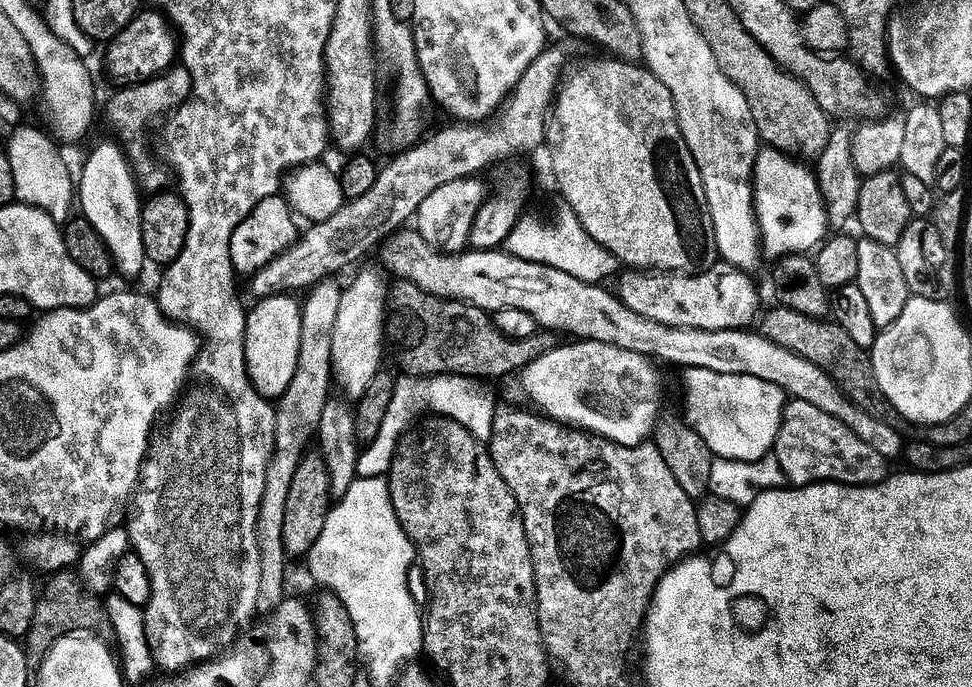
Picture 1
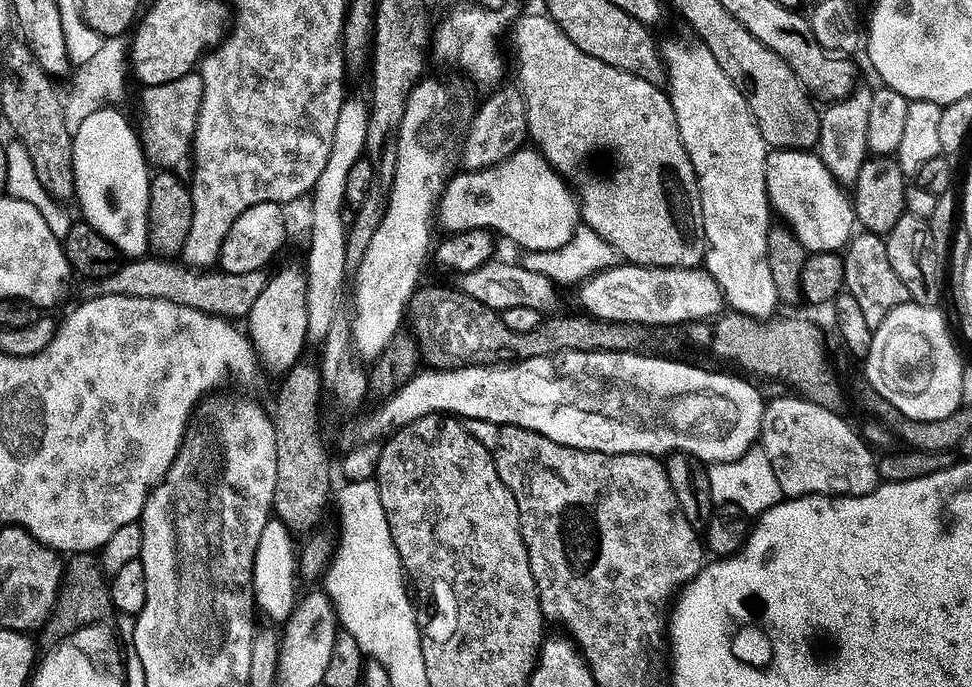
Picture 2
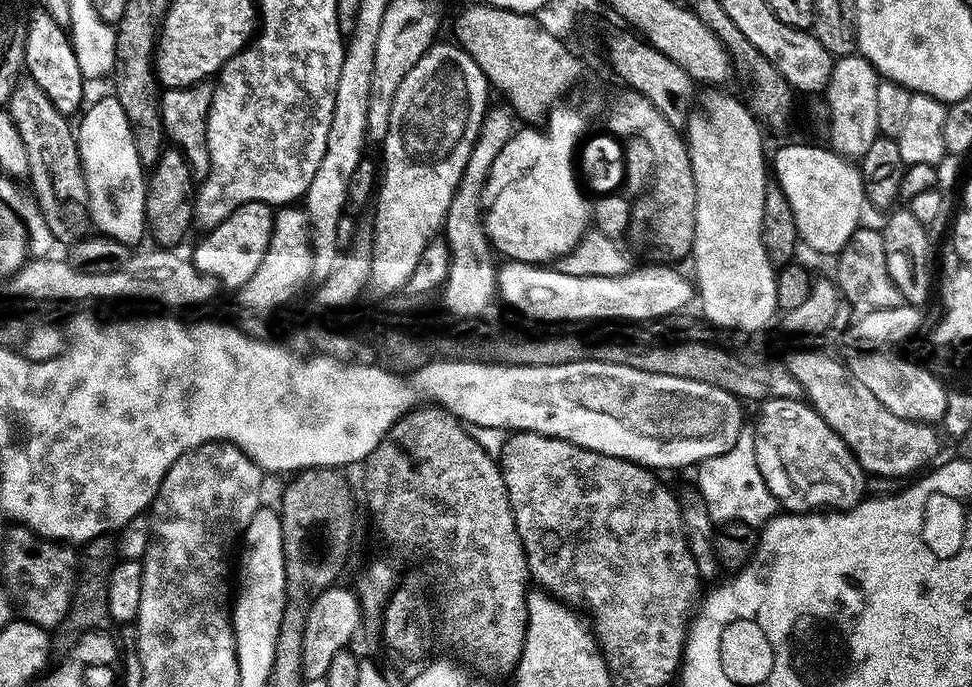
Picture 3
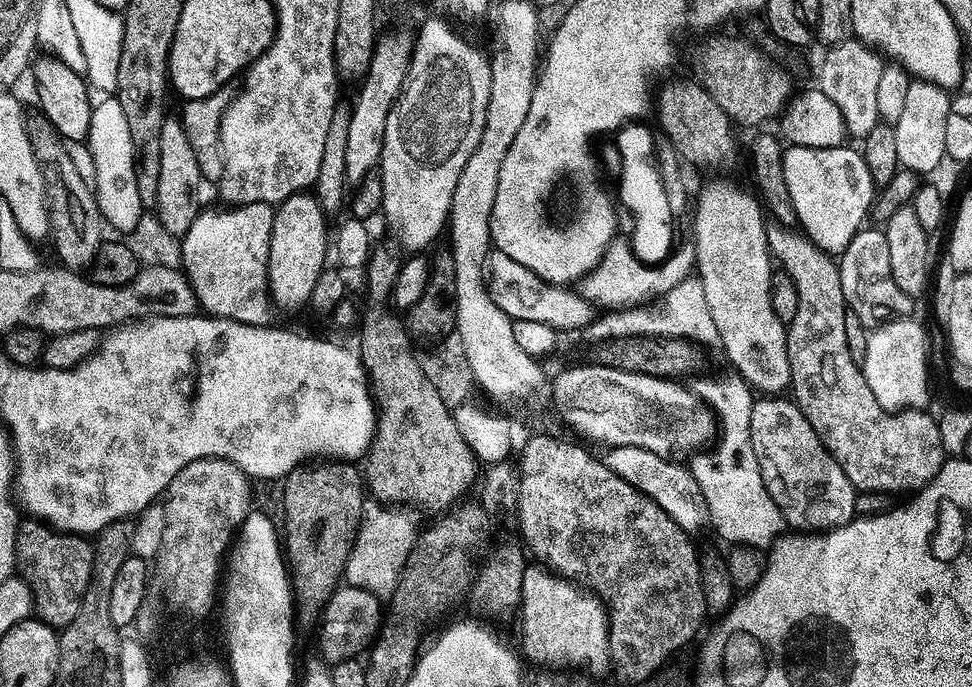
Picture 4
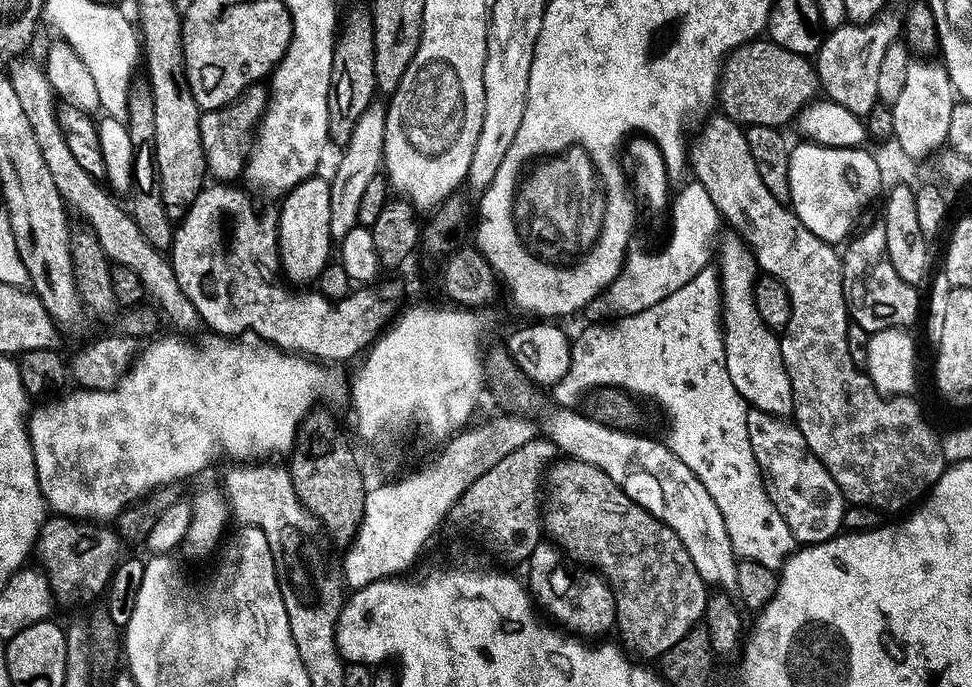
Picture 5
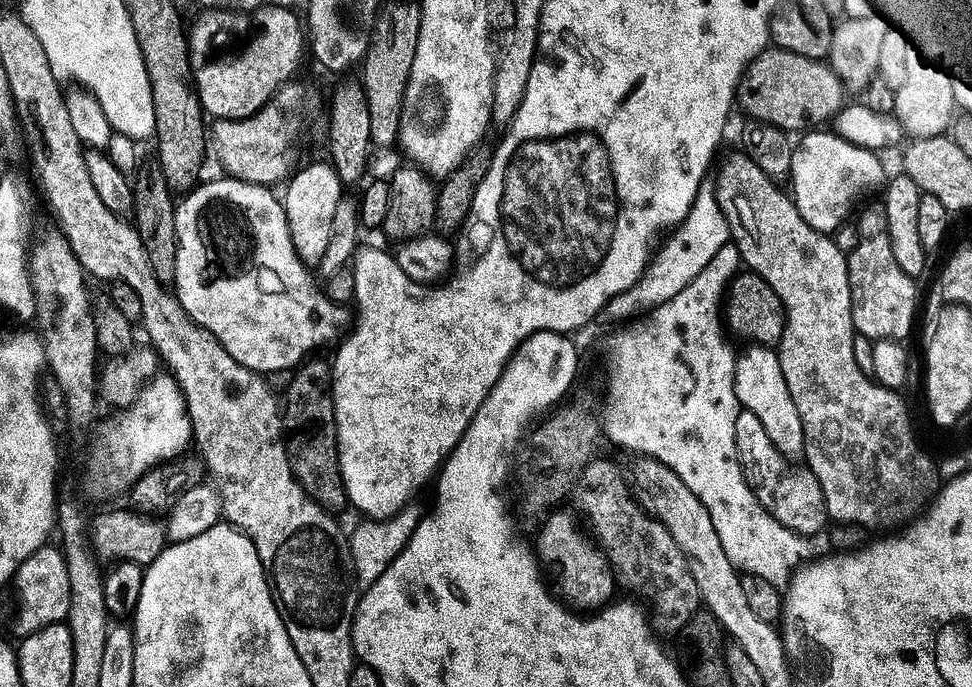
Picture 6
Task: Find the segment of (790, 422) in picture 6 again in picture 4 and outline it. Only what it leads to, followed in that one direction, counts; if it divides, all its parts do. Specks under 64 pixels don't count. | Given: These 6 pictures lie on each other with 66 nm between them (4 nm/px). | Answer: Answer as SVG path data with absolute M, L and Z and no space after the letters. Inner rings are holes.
M712 184L704 189L698 202L696 212L696 240L694 247L696 250L696 263L698 278L703 282L703 289L706 290L707 305L710 306L711 317L714 318L714 324L718 328L721 349L724 348L727 358L734 366L733 371L749 384L753 391L760 393L768 398L776 398L789 391L792 384L792 371L790 370L789 356L789 338L788 329L773 310L771 302L771 282L774 275L774 261L768 244L767 225L764 224L766 216L763 211L761 201L753 194L732 186L730 184Z

